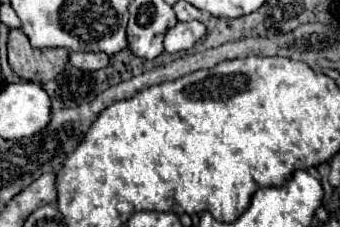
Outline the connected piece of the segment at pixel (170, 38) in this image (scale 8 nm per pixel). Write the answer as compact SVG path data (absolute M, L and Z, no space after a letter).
M189 20L189 22L177 22L175 28L171 28L165 36L165 50L167 52L179 52L179 50L189 50L195 46L195 42L205 34L205 24L199 20Z

